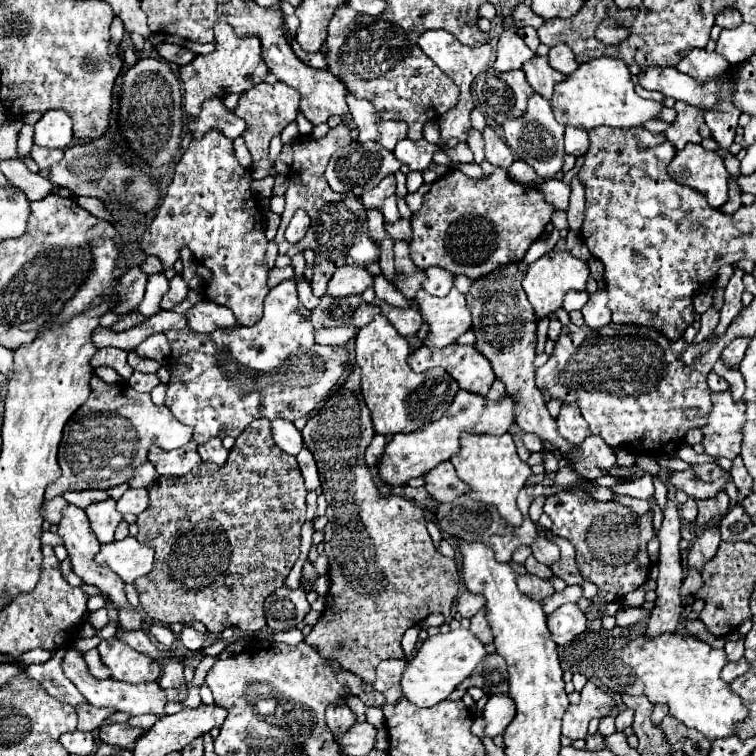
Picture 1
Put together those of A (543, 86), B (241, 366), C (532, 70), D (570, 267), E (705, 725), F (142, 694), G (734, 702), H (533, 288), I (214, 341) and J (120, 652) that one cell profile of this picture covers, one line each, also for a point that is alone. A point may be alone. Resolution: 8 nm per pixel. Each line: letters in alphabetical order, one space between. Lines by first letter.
A C
B I
D H
E G
F
J

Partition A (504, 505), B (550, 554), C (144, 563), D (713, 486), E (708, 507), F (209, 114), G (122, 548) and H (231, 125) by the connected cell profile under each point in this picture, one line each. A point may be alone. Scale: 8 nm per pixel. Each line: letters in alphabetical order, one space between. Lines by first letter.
A
B
C G
D
E
F H

